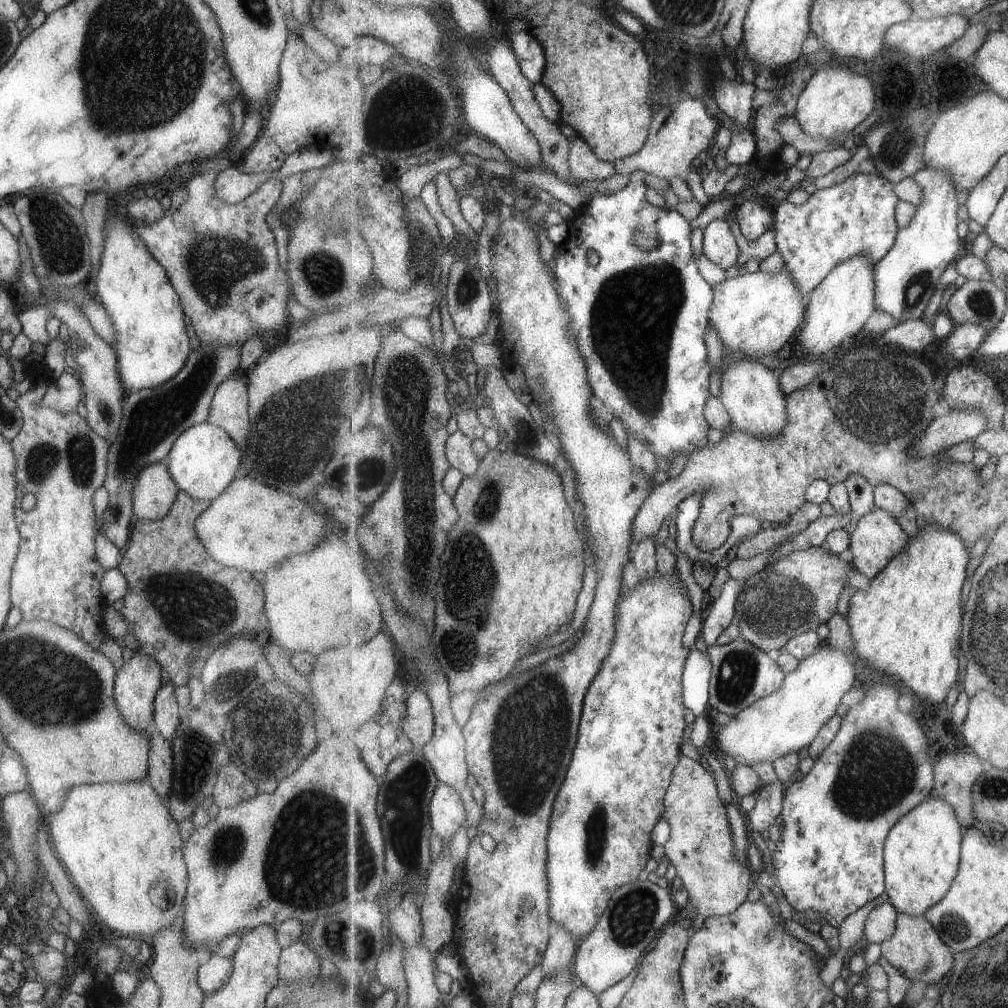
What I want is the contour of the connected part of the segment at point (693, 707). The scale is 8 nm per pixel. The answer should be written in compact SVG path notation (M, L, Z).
M694 649L685 671L685 704L697 716L711 708L712 660L700 650Z

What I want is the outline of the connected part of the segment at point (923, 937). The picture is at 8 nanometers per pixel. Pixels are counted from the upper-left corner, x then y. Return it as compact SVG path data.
M900 912L899 914L899 920L897 923L897 932L894 934L891 938L888 938L884 943L881 944L883 947L883 956L886 957L886 959L896 968L902 976L907 977L911 981L920 981L920 982L926 982L928 985L936 984L938 982L942 982L942 978L948 974L948 972L953 973L953 969L955 968L955 956L956 954L947 946L946 943L944 943L944 940L940 937L940 934L938 931L936 931L936 928L932 925L932 922L927 918L926 915L910 915L907 913Z

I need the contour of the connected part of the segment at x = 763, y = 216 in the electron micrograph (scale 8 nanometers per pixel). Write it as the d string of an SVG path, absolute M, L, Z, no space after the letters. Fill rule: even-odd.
M745 201L734 217L743 230L744 238L750 243L756 243L776 225L775 213L752 201Z

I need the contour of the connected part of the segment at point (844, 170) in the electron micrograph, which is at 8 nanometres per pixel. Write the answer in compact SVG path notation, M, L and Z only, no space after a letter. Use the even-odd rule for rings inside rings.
M865 145L857 150L857 154L847 164L841 165L827 176L814 180L817 189L826 189L845 182L848 177L857 173L875 173L882 175L874 163L870 148Z

